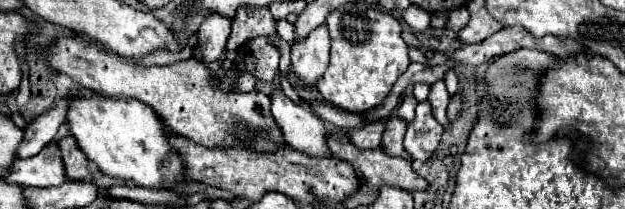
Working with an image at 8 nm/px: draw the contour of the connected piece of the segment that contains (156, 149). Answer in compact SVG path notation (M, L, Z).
M79 93L71 105L67 105L67 127L69 135L77 141L77 147L91 159L105 175L117 177L127 183L135 183L147 189L173 189L183 181L183 163L181 157L171 149L169 137L171 131L163 125L163 121L151 113L151 109L137 99L113 99L103 97L99 93Z

